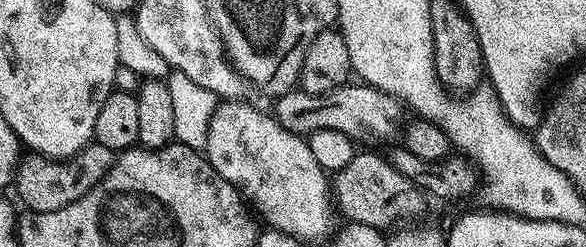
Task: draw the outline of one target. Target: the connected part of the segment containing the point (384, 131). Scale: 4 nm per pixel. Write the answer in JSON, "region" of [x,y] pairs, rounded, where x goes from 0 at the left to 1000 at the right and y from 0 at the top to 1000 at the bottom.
{"region":[[[589,340],[555,381],[524,381],[510,356],[469,401],[468,474],[495,534],[514,551],[534,543],[539,526],[563,518],[570,534],[592,543],[602,567],[637,543],[642,559],[662,559],[676,526],[686,429],[667,381],[654,381],[626,340]]]}

